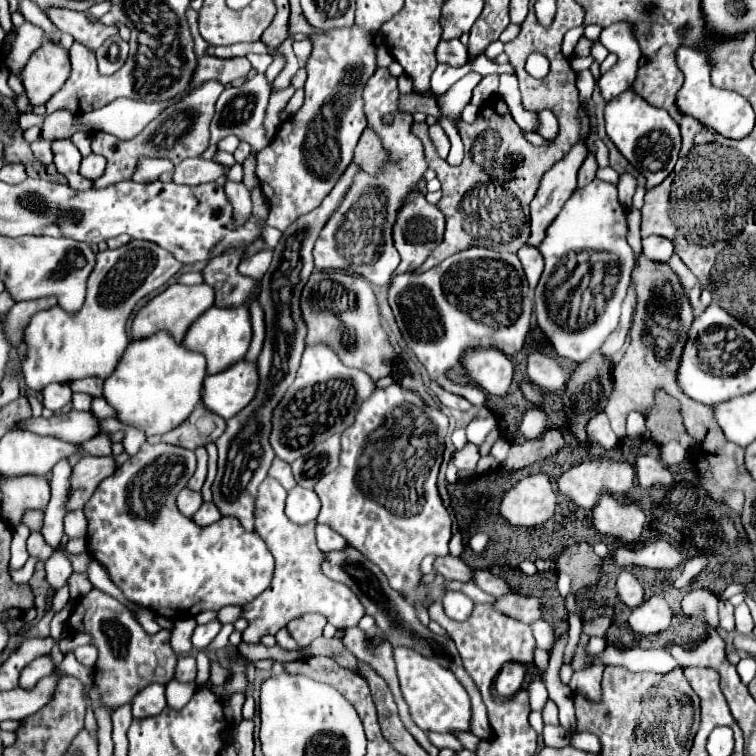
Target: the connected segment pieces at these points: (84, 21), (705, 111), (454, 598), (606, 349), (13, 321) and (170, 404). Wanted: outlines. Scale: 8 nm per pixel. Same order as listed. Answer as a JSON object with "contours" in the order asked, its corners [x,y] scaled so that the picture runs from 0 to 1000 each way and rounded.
{"contours":[[[[65,9],[60,17],[78,41],[94,44],[99,54],[115,60],[123,67],[131,65],[142,49],[157,46],[157,38],[152,33],[136,33],[131,28],[120,28],[112,17],[104,15]]],[[[898,62],[896,65],[896,86],[906,97],[903,118],[896,126],[896,139],[903,149],[917,152],[933,160],[948,176],[964,184],[983,184],[988,181],[999,165],[999,149],[992,136],[980,126],[944,115],[939,106],[940,81],[927,62]]],[[[591,782],[583,792],[586,798],[586,806],[591,811],[591,816],[602,819],[602,821],[615,821],[620,813],[623,813],[623,806],[626,806],[626,795],[610,784],[610,782]]],[[[832,380],[832,390],[829,390],[829,396],[827,396],[827,401],[823,403],[820,429],[815,438],[806,443],[795,459],[795,464],[800,467],[800,471],[808,474],[824,460],[824,455],[835,431],[837,403],[840,403],[840,388],[837,388],[837,380]]],[[[54,393],[54,396],[44,396],[44,398],[20,401],[17,409],[9,414],[9,448],[15,451],[15,456],[22,459],[22,454],[30,448],[36,427],[41,425],[41,419],[46,414],[67,409],[73,403],[75,403],[73,393]]],[[[210,438],[194,448],[171,454],[152,493],[139,501],[136,520],[139,520],[139,530],[155,541],[157,557],[163,557],[165,562],[189,567],[194,575],[213,575],[239,562],[253,549],[253,544],[266,533],[271,499],[274,499],[271,472],[234,454],[224,438]]]]}

